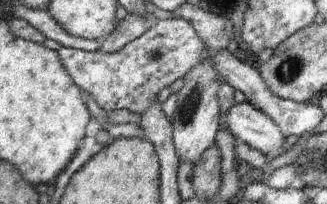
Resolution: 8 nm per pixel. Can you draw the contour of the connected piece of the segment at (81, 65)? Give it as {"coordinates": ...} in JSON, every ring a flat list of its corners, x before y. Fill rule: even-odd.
{"coordinates":[[180,16,161,19,156,28,116,54,85,51,62,45,58,50,72,78,106,111,130,110,143,115,154,108,158,94,186,76,212,56,208,44,198,34,192,21]]}

